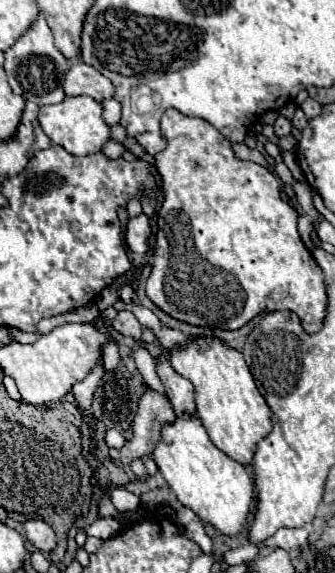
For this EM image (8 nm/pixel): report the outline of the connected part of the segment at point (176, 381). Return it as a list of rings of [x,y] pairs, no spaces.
[[[166,354],[154,356],[154,366],[156,366],[156,374],[160,376],[160,380],[166,388],[166,396],[174,406],[174,412],[176,414],[182,414],[182,412],[196,414],[194,386],[186,378],[182,378],[178,372],[174,372],[168,356]]]

